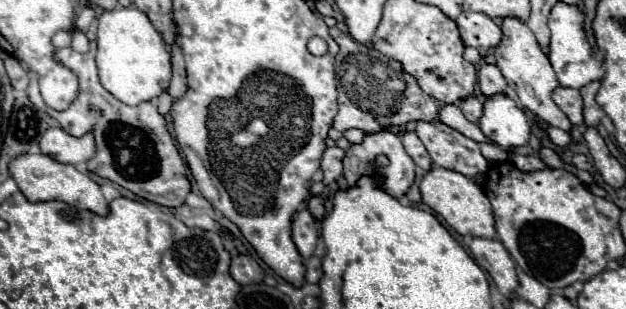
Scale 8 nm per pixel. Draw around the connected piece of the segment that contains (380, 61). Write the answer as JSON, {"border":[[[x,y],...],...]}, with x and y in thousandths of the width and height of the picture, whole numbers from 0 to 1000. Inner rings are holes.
{"border":[[[529,87],[526,113],[542,146],[542,172],[535,191],[535,236],[542,243],[538,249],[542,366],[532,392],[532,411],[538,424],[567,411],[583,430],[596,430],[596,424],[609,424],[621,405],[647,405],[653,392],[692,392],[698,379],[701,346],[695,346],[695,340],[685,346],[685,333],[692,333],[692,327],[682,327],[679,333],[682,346],[666,346],[663,327],[644,320],[644,294],[647,294],[650,269],[644,262],[644,243],[641,243],[634,204],[618,191],[596,152],[570,139],[567,126],[551,113],[538,87]]]}

